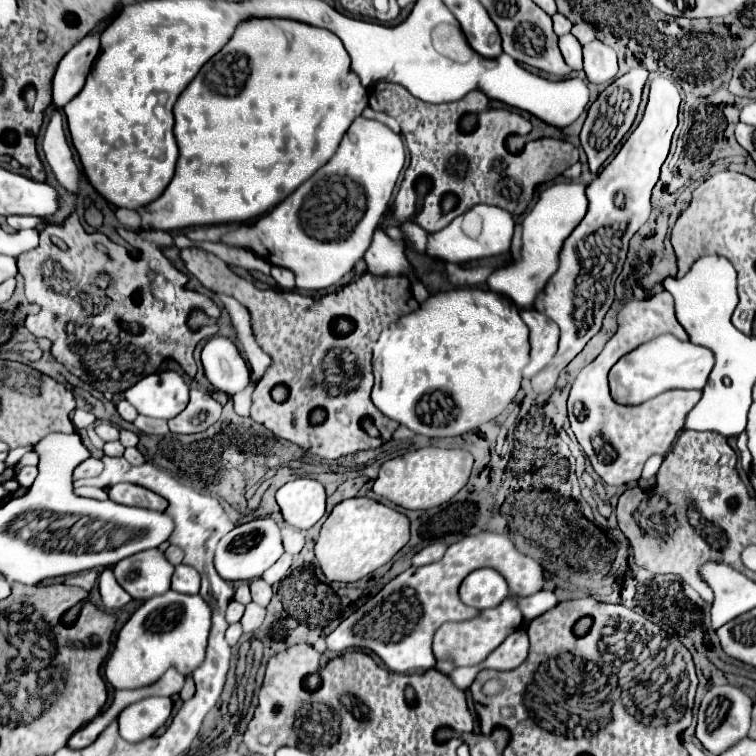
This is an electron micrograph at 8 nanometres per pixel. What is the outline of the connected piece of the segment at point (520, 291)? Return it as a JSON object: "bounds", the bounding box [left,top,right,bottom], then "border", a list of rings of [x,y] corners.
{"bounds":[487,182,587,308],"border":[[[559,182],[541,192],[537,204],[529,210],[529,214],[521,222],[521,238],[533,238],[533,244],[527,242],[527,258],[513,260],[511,264],[495,270],[487,284],[493,292],[507,296],[519,308],[529,308],[537,294],[543,290],[547,280],[555,274],[559,264],[559,252],[563,248],[565,238],[577,228],[587,212],[587,196],[585,184],[581,182]]]}

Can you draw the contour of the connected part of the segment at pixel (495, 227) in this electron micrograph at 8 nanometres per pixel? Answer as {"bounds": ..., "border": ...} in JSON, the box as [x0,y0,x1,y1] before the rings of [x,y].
{"bounds":[427,204,515,264],"border":[[[479,204],[473,206],[469,212],[457,216],[451,224],[447,224],[443,230],[429,236],[427,242],[427,256],[439,258],[453,264],[463,264],[471,260],[481,260],[497,254],[505,254],[511,248],[511,238],[515,230],[515,218],[497,206]]]}

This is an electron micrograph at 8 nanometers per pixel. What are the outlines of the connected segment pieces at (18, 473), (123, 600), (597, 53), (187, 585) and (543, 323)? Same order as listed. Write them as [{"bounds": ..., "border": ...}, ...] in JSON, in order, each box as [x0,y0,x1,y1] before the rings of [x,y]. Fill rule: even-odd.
[{"bounds":[13,466,37,488],"border":[[[15,466],[13,470],[15,470],[13,478],[17,478],[17,484],[23,486],[23,488],[29,488],[33,484],[35,476],[37,476],[37,468],[35,466],[21,466],[21,468]]]},{"bounds":[99,568,131,610],"border":[[[111,568],[103,570],[99,576],[99,592],[101,592],[101,602],[107,610],[119,610],[123,608],[131,596],[117,584]]]},{"bounds":[583,40,617,84],"border":[[[599,40],[583,46],[583,70],[593,84],[613,82],[617,76],[617,54]]]},{"bounds":[171,564,199,594],"border":[[[187,564],[175,566],[173,578],[171,578],[171,590],[181,592],[181,594],[197,594],[199,592],[199,572]]]},{"bounds":[521,310,559,378],"border":[[[521,310],[523,322],[529,326],[529,342],[531,342],[531,360],[523,370],[525,378],[531,378],[539,370],[543,370],[557,352],[559,328],[545,314],[537,310]]]}]

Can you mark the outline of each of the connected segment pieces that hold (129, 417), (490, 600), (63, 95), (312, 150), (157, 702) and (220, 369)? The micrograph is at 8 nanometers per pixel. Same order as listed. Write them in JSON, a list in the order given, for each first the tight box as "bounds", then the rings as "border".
[{"bounds":[117,400,137,422],"border":[[[119,400],[119,402],[117,402],[117,412],[119,412],[119,416],[121,416],[123,420],[127,420],[127,422],[133,422],[133,420],[137,418],[137,410],[135,410],[129,402],[125,402],[125,400]]]},{"bounds":[459,568,513,610],"border":[[[479,568],[463,580],[459,588],[459,596],[467,606],[485,610],[499,606],[503,600],[511,598],[513,594],[509,592],[505,578],[497,570]]]},{"bounds":[53,32,99,108],"border":[[[93,32],[85,36],[77,46],[73,46],[57,66],[53,76],[53,106],[63,108],[71,98],[79,94],[85,84],[85,78],[93,66],[93,60],[99,52],[99,34]]]},{"bounds":[139,18,368,232],"border":[[[279,18],[241,22],[231,40],[199,70],[173,108],[179,160],[165,192],[139,210],[143,228],[173,232],[189,226],[255,220],[297,190],[335,154],[351,122],[368,105],[368,95],[359,76],[351,72],[351,58],[343,42],[333,32]]]},{"bounds":[119,696,171,742],"border":[[[149,696],[119,712],[119,734],[127,742],[141,742],[153,736],[171,714],[171,698]]]},{"bounds":[201,336,249,396],"border":[[[215,336],[205,342],[201,362],[209,382],[229,396],[243,390],[249,382],[249,368],[245,360],[241,358],[237,346],[225,336]]]}]

